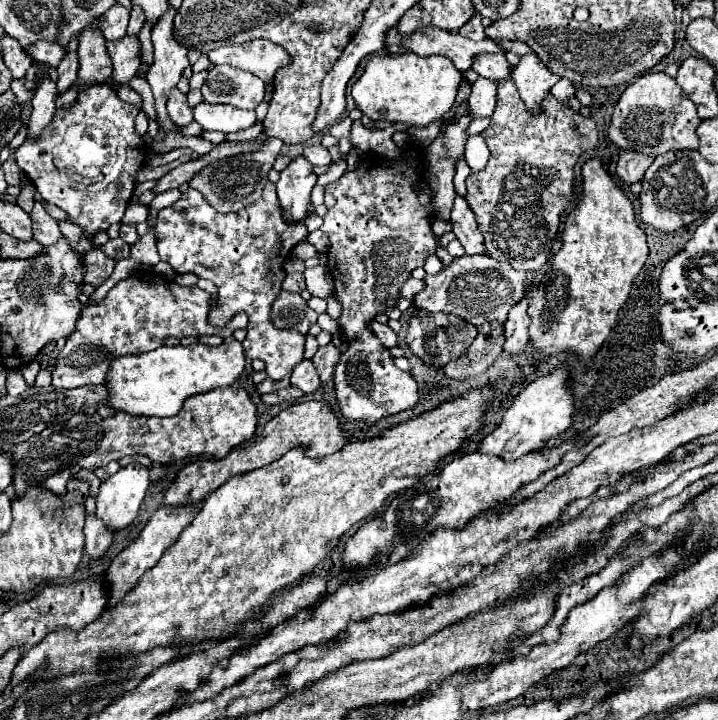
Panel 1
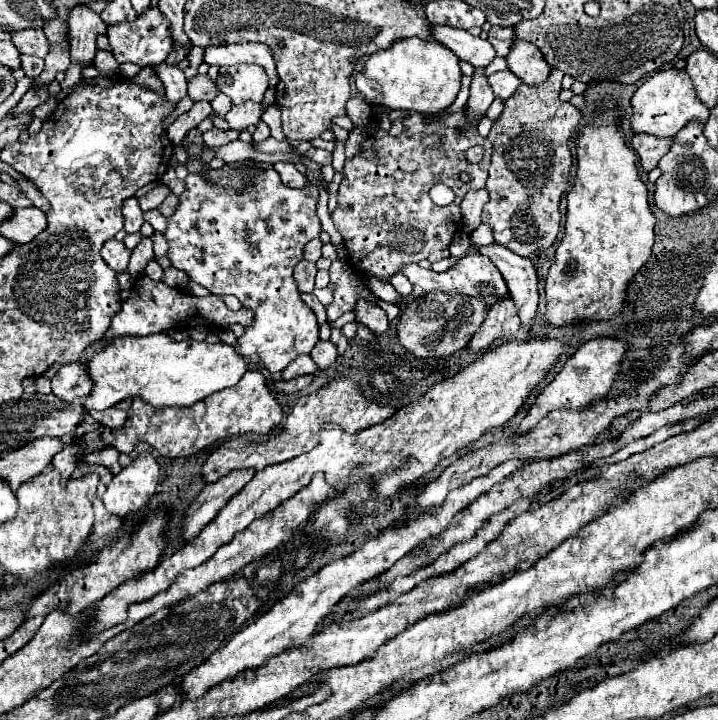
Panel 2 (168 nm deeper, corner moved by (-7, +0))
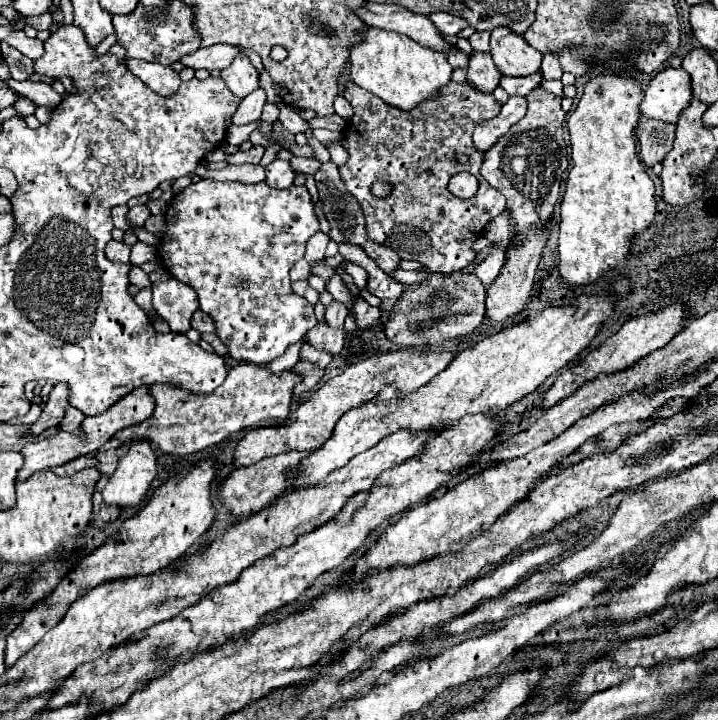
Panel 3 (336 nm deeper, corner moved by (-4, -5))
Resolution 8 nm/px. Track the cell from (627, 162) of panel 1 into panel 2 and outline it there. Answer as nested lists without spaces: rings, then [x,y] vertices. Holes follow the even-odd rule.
[[[634,135],[632,149],[640,157],[640,165],[644,171],[652,171],[658,161],[668,153],[672,139],[654,139],[654,135]]]

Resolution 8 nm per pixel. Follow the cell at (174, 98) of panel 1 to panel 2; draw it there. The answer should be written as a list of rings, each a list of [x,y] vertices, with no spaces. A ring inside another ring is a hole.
[[[160,63],[160,65],[152,65],[152,69],[154,69],[156,77],[162,81],[164,89],[166,89],[166,97],[172,103],[178,103],[180,99],[186,97],[186,77],[176,65]]]

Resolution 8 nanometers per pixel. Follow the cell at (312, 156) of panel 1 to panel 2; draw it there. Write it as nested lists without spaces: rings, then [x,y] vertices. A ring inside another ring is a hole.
[[[308,149],[308,151],[304,153],[304,157],[310,159],[310,161],[314,161],[314,163],[318,163],[318,165],[328,165],[328,163],[332,163],[332,153],[328,153],[328,151],[324,151],[324,149]]]

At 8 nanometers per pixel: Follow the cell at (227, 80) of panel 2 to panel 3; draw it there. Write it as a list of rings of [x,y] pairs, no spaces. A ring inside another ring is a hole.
[[[247,56],[235,60],[235,64],[231,64],[231,68],[221,70],[221,78],[227,84],[227,88],[239,98],[245,98],[247,94],[251,94],[253,90],[259,88],[259,74]]]

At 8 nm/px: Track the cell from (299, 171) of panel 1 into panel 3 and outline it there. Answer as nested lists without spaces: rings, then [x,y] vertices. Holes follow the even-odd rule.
[[[273,160],[267,168],[267,178],[265,182],[271,186],[271,188],[289,188],[293,186],[293,180],[295,180],[295,172],[291,170],[291,164],[287,160]]]

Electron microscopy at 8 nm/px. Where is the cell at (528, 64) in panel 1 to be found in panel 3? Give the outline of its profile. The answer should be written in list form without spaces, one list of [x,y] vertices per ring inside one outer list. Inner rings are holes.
[[[509,28],[491,30],[491,56],[503,76],[531,76],[539,72],[543,54]]]

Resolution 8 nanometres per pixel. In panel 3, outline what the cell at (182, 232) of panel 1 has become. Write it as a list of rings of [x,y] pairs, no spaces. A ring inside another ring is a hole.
[[[197,180],[193,184],[189,184],[183,192],[179,192],[167,206],[165,212],[165,222],[167,222],[167,232],[161,238],[161,246],[159,246],[159,258],[163,262],[163,266],[167,268],[167,272],[171,276],[175,276],[177,280],[181,280],[183,284],[189,284],[199,298],[199,308],[209,314],[215,320],[217,326],[217,336],[221,338],[223,344],[227,344],[229,348],[229,356],[237,362],[249,362],[249,364],[257,364],[257,366],[269,366],[277,356],[281,356],[287,346],[301,342],[307,332],[317,324],[317,318],[313,314],[313,306],[303,300],[301,296],[297,296],[291,290],[291,280],[289,280],[289,270],[295,262],[299,262],[305,254],[305,244],[307,240],[319,232],[319,218],[315,214],[315,206],[313,200],[307,192],[305,186],[291,186],[287,190],[275,190],[269,188],[265,182],[257,182],[257,184],[243,184],[243,182],[215,182],[215,180]]]

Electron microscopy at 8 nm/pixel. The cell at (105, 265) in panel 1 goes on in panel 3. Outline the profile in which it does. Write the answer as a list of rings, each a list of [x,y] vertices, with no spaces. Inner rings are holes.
[[[111,240],[107,246],[105,246],[105,256],[111,260],[111,262],[119,262],[119,264],[129,264],[129,246],[125,246],[123,242],[115,242]]]

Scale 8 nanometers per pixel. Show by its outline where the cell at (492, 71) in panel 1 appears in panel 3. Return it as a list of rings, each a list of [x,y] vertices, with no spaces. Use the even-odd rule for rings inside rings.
[[[367,2],[367,6],[359,10],[359,18],[363,18],[363,22],[367,22],[369,26],[407,34],[409,38],[423,44],[425,48],[433,48],[443,54],[449,54],[451,50],[459,50],[455,44],[451,44],[443,38],[443,34],[435,28],[435,24],[431,24],[429,16],[415,14],[397,4]]]

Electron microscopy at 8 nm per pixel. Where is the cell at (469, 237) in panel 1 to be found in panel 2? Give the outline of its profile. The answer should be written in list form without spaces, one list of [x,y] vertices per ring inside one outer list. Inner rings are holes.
[[[492,243],[486,247],[480,247],[482,255],[488,255],[498,271],[502,273],[504,281],[508,283],[508,289],[512,297],[518,303],[522,325],[528,325],[538,309],[538,275],[530,259],[518,257],[510,253],[506,247]]]

